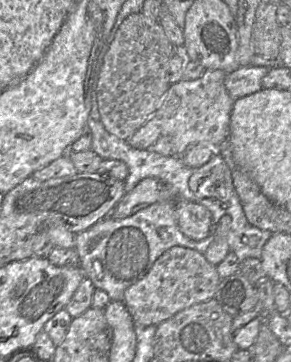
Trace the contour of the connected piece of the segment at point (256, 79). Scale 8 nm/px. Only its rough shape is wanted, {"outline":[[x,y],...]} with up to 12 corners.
{"outline":[[239,67],[225,76],[234,99],[262,89],[268,67]]}

